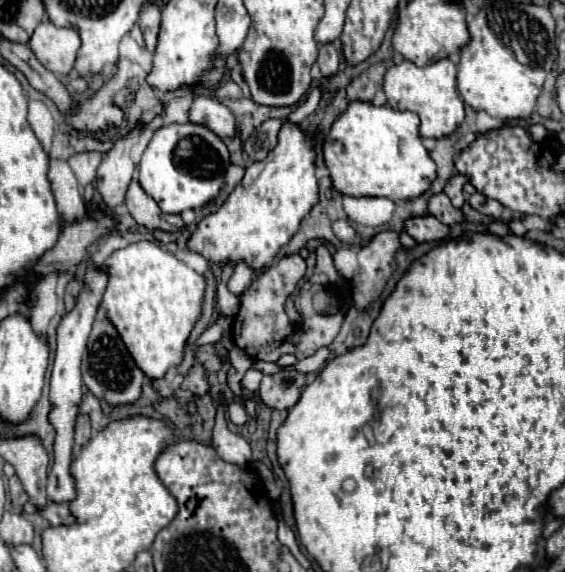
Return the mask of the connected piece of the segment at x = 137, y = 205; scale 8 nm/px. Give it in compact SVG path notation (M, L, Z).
M132 180L128 186L128 194L126 194L126 208L130 210L130 214L134 216L134 220L146 228L160 228L160 230L180 230L182 228L182 218L178 214L164 214L158 204L146 196L146 192L142 190L142 186Z

